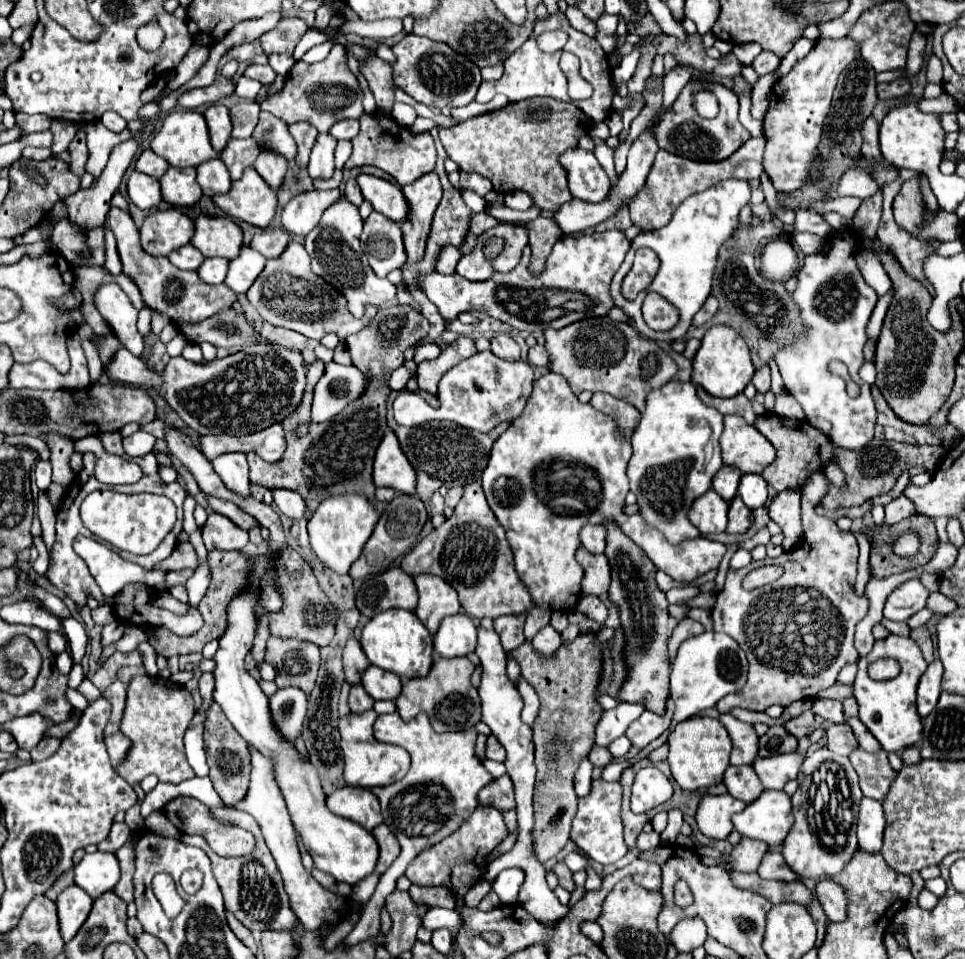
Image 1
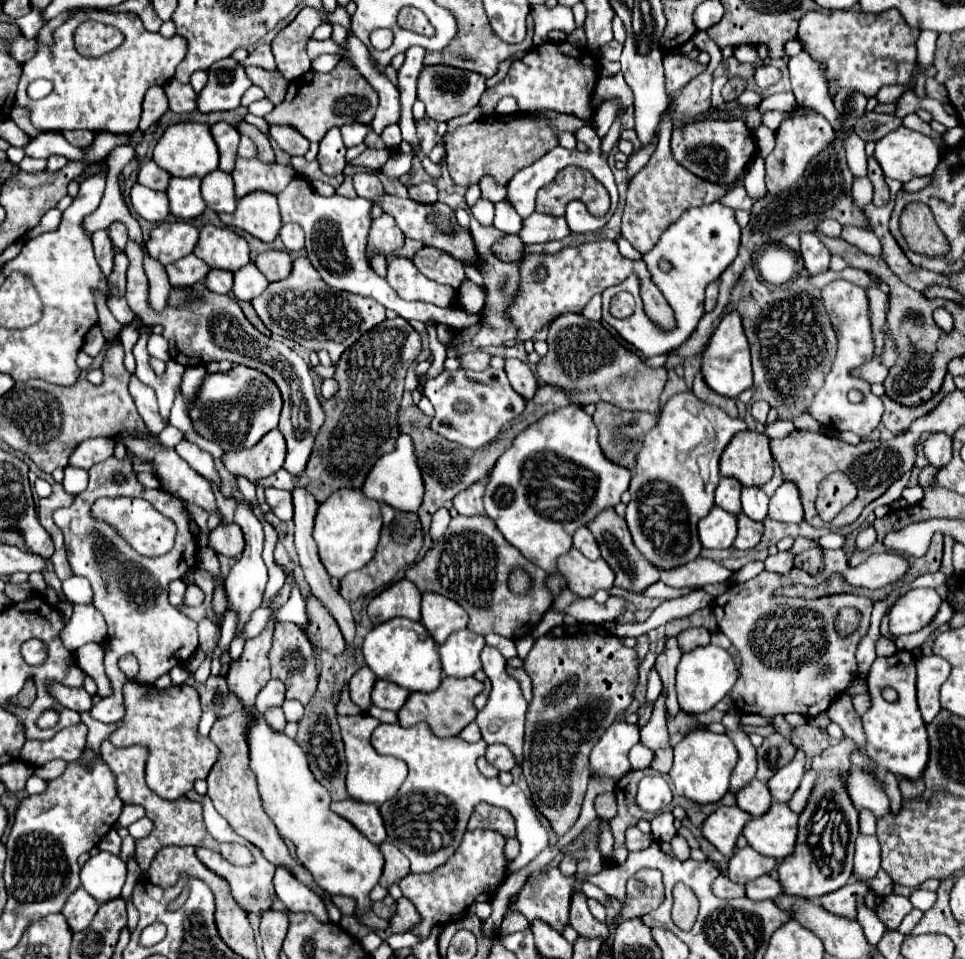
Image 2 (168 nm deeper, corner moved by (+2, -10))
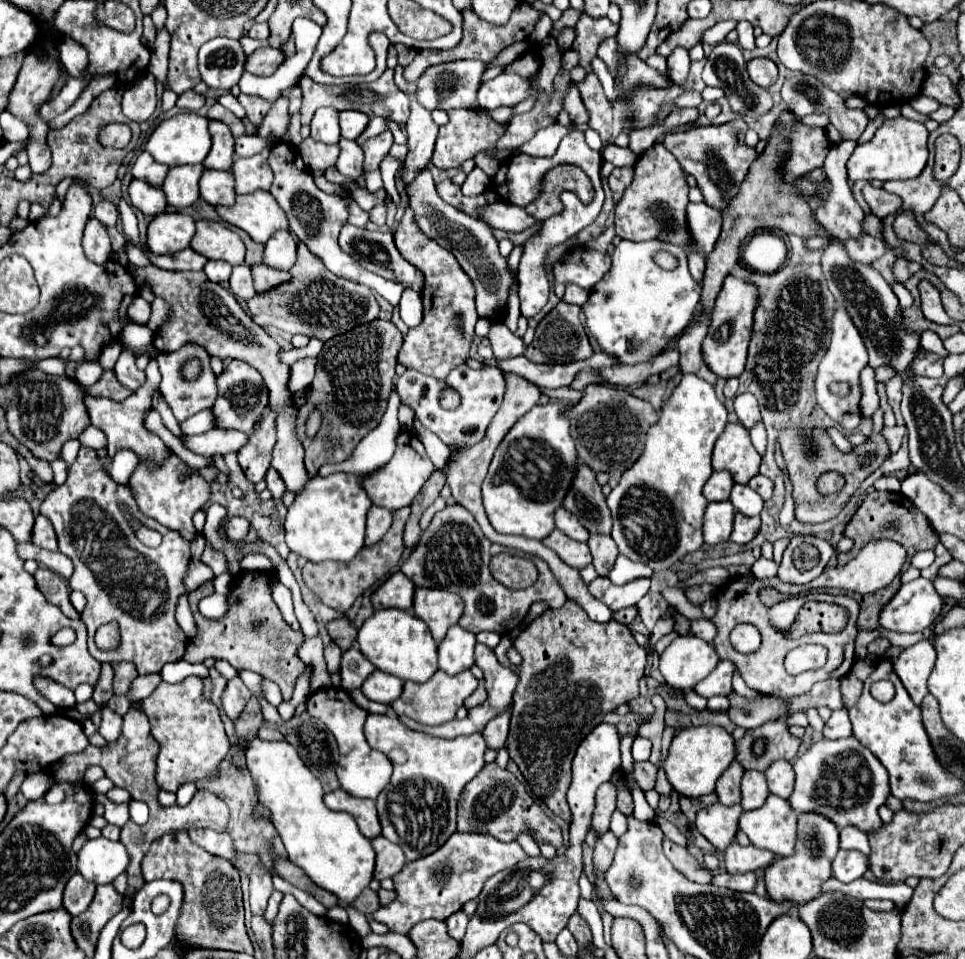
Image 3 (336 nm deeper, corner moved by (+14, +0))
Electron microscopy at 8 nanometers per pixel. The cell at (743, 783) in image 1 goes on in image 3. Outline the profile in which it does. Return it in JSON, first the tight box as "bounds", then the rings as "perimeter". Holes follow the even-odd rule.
{"bounds":[741,770,769,810],"perimeter":[[[747,770],[743,774],[741,792],[743,792],[743,800],[741,800],[743,810],[761,808],[765,804],[767,796],[769,796],[769,788],[767,788],[765,774],[759,772],[759,770]]]}

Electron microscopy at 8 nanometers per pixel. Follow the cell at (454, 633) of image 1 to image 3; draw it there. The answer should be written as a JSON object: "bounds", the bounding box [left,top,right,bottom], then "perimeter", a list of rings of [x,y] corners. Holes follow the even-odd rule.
{"bounds":[439,626,475,674],"perimeter":[[[451,626],[445,640],[439,644],[439,668],[447,674],[457,674],[469,670],[475,664],[473,648],[475,648],[475,634],[463,630],[461,626]]]}

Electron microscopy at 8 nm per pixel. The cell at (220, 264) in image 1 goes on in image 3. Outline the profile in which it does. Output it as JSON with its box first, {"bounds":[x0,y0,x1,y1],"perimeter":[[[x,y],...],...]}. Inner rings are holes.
{"bounds":[203,260,233,282],"perimeter":[[[209,260],[203,268],[207,278],[213,282],[225,282],[231,276],[231,270],[233,270],[233,266],[223,262],[223,260]]]}

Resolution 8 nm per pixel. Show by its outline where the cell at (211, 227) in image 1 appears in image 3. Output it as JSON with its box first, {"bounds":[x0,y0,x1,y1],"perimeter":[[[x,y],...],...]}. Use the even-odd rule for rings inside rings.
{"bounds":[191,220,245,266],"perimeter":[[[197,220],[197,232],[193,236],[191,248],[209,260],[225,260],[231,266],[239,266],[245,260],[245,244],[225,224]]]}

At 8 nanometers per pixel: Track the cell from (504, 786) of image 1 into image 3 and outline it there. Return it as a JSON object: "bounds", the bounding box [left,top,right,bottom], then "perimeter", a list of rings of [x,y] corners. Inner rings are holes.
{"bounds":[457,762,563,848],"perimeter":[[[495,762],[485,764],[481,774],[477,774],[461,792],[459,814],[457,814],[457,832],[477,832],[491,834],[501,842],[513,842],[517,834],[531,834],[535,842],[545,842],[555,848],[563,846],[563,832],[557,822],[535,802],[523,782],[515,778],[509,770],[499,768]]]}

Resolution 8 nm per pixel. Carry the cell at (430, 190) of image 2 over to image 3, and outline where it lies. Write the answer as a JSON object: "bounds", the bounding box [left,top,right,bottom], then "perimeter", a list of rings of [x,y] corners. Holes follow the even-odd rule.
{"bounds":[403,96,439,182],"perimeter":[[[411,96],[411,116],[407,120],[405,130],[409,138],[407,140],[409,154],[405,162],[403,182],[411,182],[417,176],[417,172],[429,166],[433,146],[437,140],[437,130],[439,130],[439,126],[431,118],[431,112],[425,110],[413,96]]]}

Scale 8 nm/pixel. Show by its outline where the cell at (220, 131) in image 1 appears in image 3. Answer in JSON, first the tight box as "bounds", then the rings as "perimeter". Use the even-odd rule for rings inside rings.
{"bounds":[203,122,235,170],"perimeter":[[[209,122],[209,132],[213,138],[213,146],[209,156],[203,160],[205,168],[215,170],[231,170],[233,166],[233,154],[235,154],[235,138],[231,130],[221,122]]]}

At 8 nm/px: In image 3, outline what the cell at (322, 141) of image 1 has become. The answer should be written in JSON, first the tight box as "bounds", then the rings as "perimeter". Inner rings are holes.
{"bounds":[311,108,339,144],"perimeter":[[[319,108],[311,120],[311,136],[325,144],[339,142],[339,112],[333,108]]]}

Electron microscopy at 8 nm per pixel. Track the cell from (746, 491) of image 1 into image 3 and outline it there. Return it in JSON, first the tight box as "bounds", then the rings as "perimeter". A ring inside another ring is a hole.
{"bounds":[729,484,763,516],"perimeter":[[[735,484],[729,500],[735,506],[735,510],[741,512],[743,516],[759,516],[763,510],[763,498],[749,486]]]}

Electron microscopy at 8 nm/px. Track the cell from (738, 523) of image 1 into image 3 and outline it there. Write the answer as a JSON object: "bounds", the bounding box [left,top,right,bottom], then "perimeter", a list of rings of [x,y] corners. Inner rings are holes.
{"bounds":[731,514,761,544],"perimeter":[[[735,514],[735,526],[731,532],[731,542],[735,544],[749,544],[755,534],[759,532],[761,526],[761,518],[753,516],[753,518],[745,518],[743,514]]]}

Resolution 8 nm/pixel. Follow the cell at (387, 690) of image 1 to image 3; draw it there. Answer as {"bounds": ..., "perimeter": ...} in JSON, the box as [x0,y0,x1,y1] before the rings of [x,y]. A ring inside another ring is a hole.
{"bounds":[361,670,403,704],"perimeter":[[[375,670],[361,686],[363,694],[373,700],[373,702],[381,702],[381,704],[391,704],[393,700],[397,700],[401,696],[403,690],[403,680],[395,678],[391,674],[385,674],[381,670]]]}

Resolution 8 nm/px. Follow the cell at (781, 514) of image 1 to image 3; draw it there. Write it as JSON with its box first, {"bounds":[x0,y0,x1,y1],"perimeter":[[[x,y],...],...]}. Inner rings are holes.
{"bounds":[749,474,773,500],"perimeter":[[[763,474],[753,476],[753,478],[749,480],[749,486],[751,486],[755,492],[759,492],[759,496],[761,496],[763,500],[769,500],[771,494],[773,494],[773,482],[771,482],[767,476],[763,476]]]}

